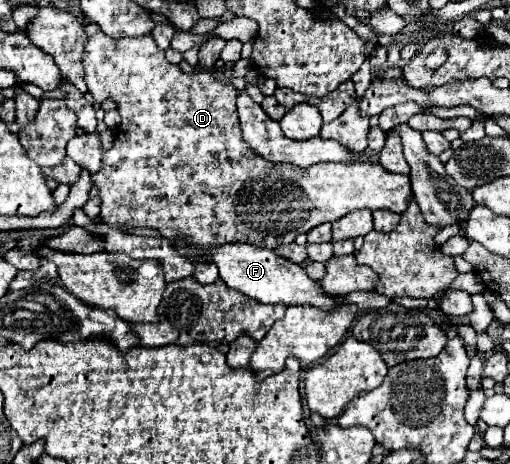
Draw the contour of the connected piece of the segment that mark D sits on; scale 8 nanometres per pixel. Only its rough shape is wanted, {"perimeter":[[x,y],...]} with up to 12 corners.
{"perimeter":[[152,36],[84,46],[122,116],[108,226],[274,250],[402,214],[380,162],[302,170],[242,140],[238,90]]}

